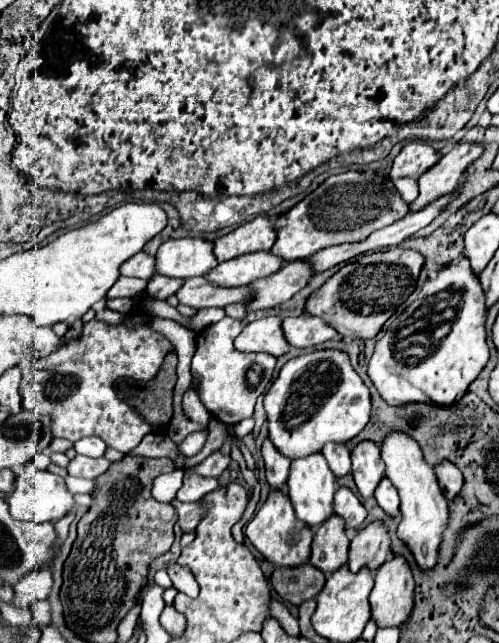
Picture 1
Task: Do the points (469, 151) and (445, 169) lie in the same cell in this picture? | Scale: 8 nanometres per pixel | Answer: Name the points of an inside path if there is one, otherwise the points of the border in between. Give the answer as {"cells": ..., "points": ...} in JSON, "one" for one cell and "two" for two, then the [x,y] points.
{"cells":"one","points":[[460,163]]}

